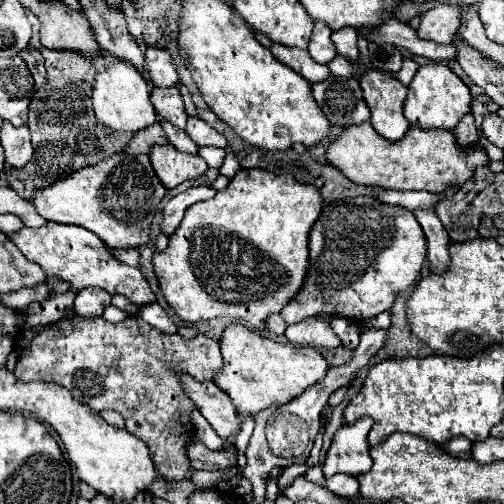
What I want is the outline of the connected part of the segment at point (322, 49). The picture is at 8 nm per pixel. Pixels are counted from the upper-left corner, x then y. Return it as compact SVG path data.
M315 22L315 30L311 34L311 42L309 42L309 54L315 62L319 64L329 64L335 58L335 46L331 44L331 30L327 24Z

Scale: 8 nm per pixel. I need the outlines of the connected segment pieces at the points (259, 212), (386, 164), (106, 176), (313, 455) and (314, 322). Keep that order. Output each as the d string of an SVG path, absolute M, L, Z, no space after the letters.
M241 168L225 190L217 192L207 202L189 206L179 230L169 238L167 250L153 254L153 270L161 294L175 316L185 324L227 316L241 320L245 326L263 330L263 320L279 312L279 308L291 300L291 292L303 282L303 272L307 270L307 236L321 208L323 200L317 188L299 184L287 174L279 176L267 170Z
M371 122L347 126L343 134L327 146L325 158L355 184L379 186L385 190L425 190L437 194L441 194L451 184L461 186L473 176L473 170L477 166L489 164L489 158L481 146L461 150L455 144L455 136L447 130L423 130L411 126L403 140L389 142L375 132Z
M123 152L123 154L115 154L115 156L105 158L105 160L97 162L95 166L79 168L77 172L51 184L49 188L37 190L35 196L29 200L33 202L35 212L49 222L75 224L75 226L87 228L93 234L97 234L111 248L139 248L139 246L149 242L149 222L153 220L155 208L159 206L165 192L167 190L163 188L163 184L159 182L159 178L153 172L149 156L145 156L145 154L131 156L131 154Z
M323 425L324 430L317 434L315 437L315 444L313 449L310 452L309 458L306 460L306 463L309 467L315 466L319 462L319 455L323 445L323 434L325 433L325 429L327 425Z
M311 318L311 320L303 320L303 322L287 326L285 336L291 344L299 344L299 346L337 348L341 344L341 340L331 330L329 322L319 318Z

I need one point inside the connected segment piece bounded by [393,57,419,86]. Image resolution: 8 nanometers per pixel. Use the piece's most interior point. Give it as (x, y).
(409, 67)

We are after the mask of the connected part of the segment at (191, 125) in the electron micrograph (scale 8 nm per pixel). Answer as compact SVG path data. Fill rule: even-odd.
M189 116L187 118L187 126L185 132L189 134L189 138L197 144L197 146L217 146L217 148L225 148L227 140L225 136L219 136L219 132L215 132L209 124L205 124L201 118Z

